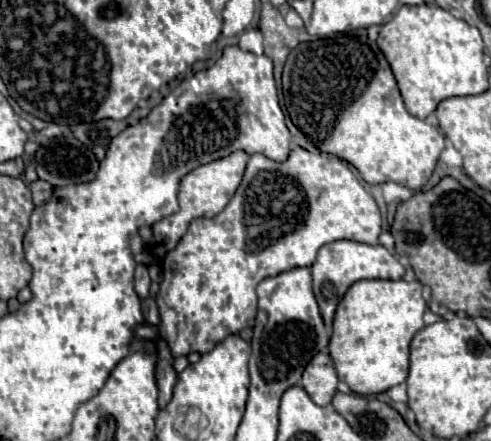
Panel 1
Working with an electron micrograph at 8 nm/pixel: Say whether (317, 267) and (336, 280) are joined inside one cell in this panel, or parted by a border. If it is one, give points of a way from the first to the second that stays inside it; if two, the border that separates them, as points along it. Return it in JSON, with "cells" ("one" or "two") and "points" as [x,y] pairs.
{"cells":"one","points":[[332,266]]}

